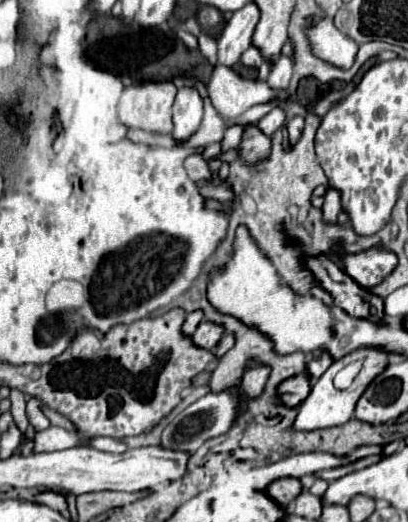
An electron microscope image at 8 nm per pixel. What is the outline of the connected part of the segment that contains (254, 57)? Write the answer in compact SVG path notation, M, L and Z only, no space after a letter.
M251 46L251 48L241 56L241 64L243 64L243 66L249 66L249 68L259 68L259 66L263 64L261 52L259 52L255 46Z

